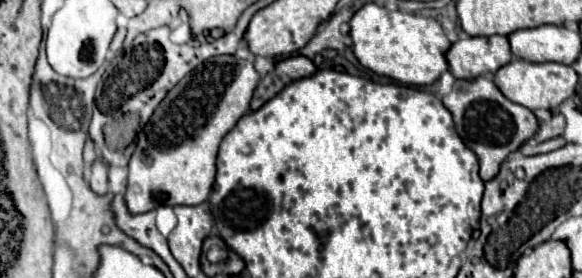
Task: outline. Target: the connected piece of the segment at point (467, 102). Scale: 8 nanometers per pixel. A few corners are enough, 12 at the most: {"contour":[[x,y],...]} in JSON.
{"contour":[[486,75],[444,95],[482,181],[536,133]]}

